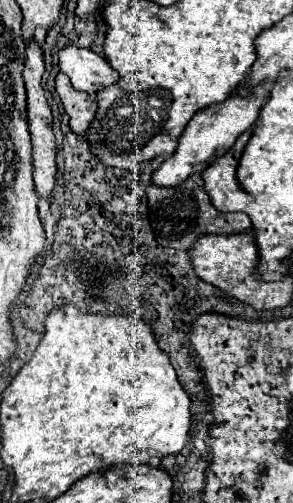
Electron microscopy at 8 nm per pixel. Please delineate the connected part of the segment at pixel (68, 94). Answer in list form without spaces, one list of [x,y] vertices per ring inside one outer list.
[[[66,74],[56,76],[56,94],[60,96],[62,106],[64,106],[66,114],[70,116],[72,132],[78,136],[84,136],[84,132],[88,130],[88,126],[94,118],[94,112],[96,112],[94,98],[88,96],[86,92],[74,90]]]

